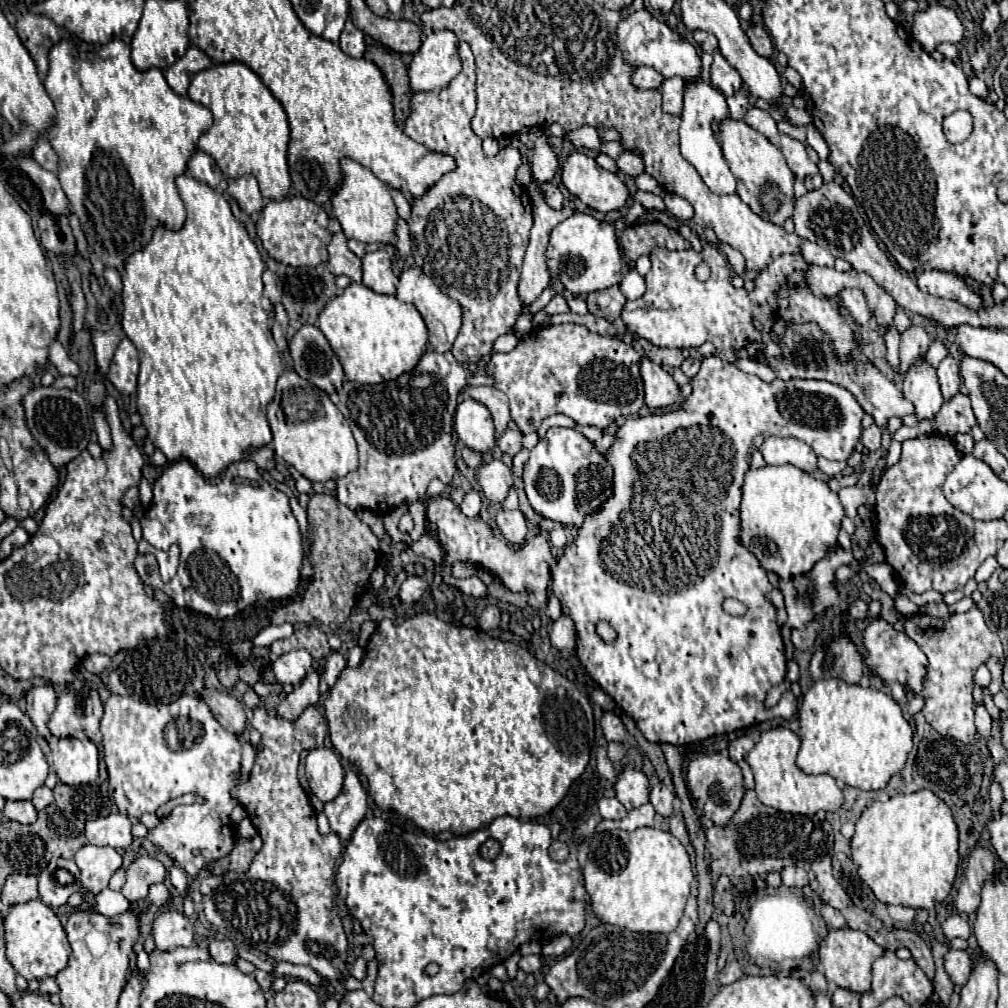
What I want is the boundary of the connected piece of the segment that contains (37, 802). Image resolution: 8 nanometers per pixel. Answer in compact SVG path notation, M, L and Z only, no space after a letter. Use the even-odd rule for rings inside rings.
M42 785L42 787L38 787L38 789L34 791L32 803L34 803L34 807L36 807L38 811L42 811L44 807L48 807L52 801L54 801L54 795L52 795L52 791L50 791L46 785Z

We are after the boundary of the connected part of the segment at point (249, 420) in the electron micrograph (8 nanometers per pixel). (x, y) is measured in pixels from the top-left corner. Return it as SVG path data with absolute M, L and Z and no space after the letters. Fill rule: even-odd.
M180 175L178 181L178 191L180 197L186 205L188 219L180 231L170 231L170 229L156 229L152 241L146 245L142 253L134 253L128 259L128 265L124 267L122 273L122 283L124 283L124 293L122 293L122 327L128 339L136 345L138 355L140 355L140 371L138 371L138 391L136 391L136 403L138 403L138 413L142 417L144 427L148 429L148 437L156 449L160 449L170 463L174 461L190 461L206 479L216 477L222 473L230 463L242 461L252 449L260 449L272 441L272 433L266 421L266 405L274 397L274 387L278 377L282 375L284 367L280 361L280 351L278 345L272 337L272 323L274 323L274 307L268 297L262 293L262 271L264 263L262 257L254 245L254 241L248 237L246 229L242 223L238 223L230 211L230 203L224 199L222 193L216 189L210 189L204 183L198 183L196 179L188 175Z

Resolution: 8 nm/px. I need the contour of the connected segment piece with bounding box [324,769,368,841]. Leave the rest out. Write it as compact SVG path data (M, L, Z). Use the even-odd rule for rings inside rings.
M346 769L346 779L344 779L344 789L336 801L330 801L324 805L324 813L330 821L332 831L348 841L360 821L368 815L368 803L366 803L366 791L360 785L360 779L356 777L354 771Z

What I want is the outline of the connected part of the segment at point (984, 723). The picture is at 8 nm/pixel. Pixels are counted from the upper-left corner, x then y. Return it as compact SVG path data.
M974 703L974 713L976 713L976 727L984 737L990 737L990 725L992 725L992 717L988 715L986 707L980 703Z

